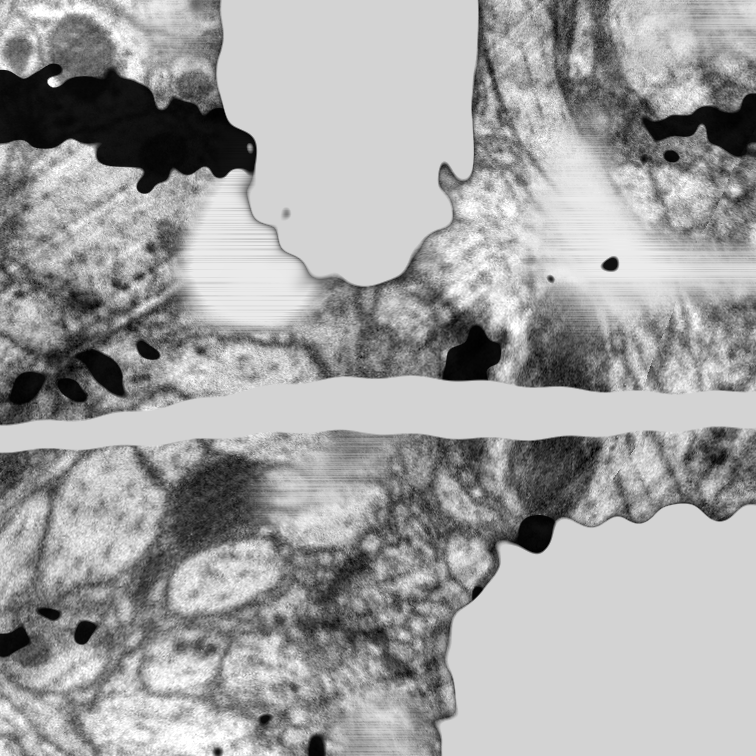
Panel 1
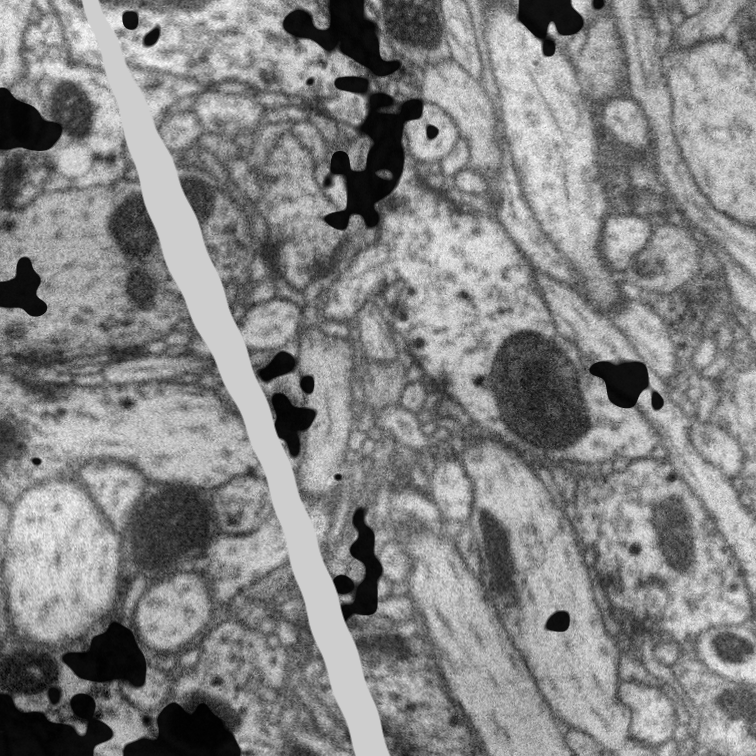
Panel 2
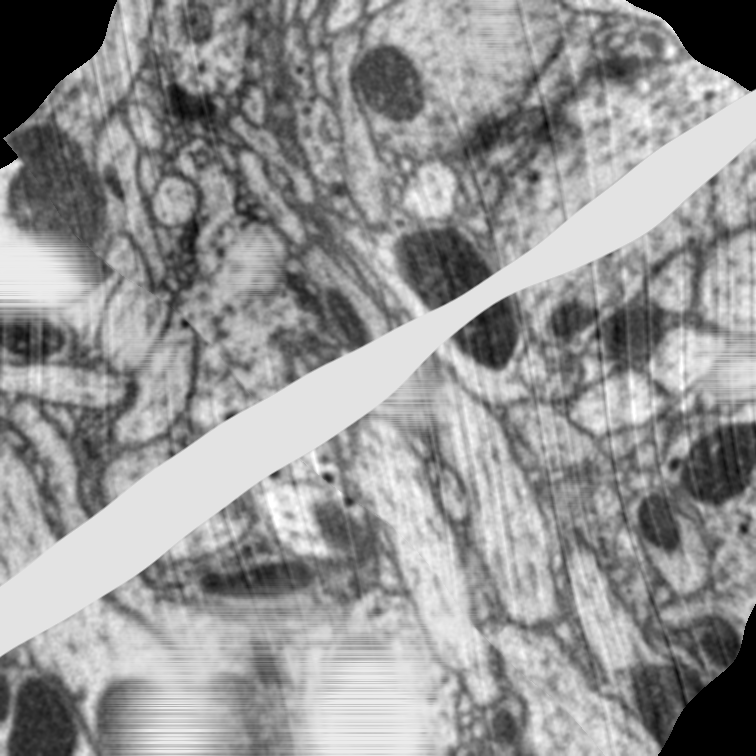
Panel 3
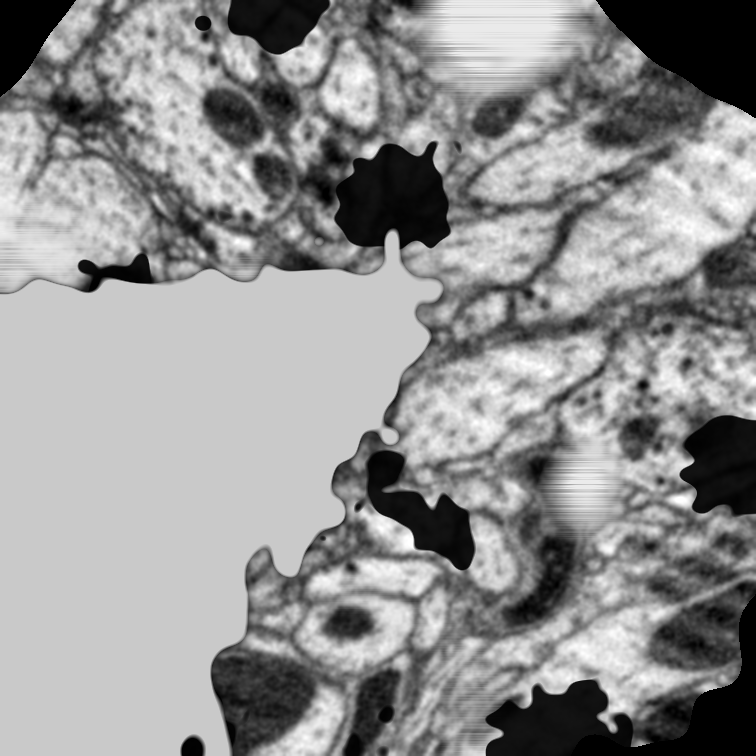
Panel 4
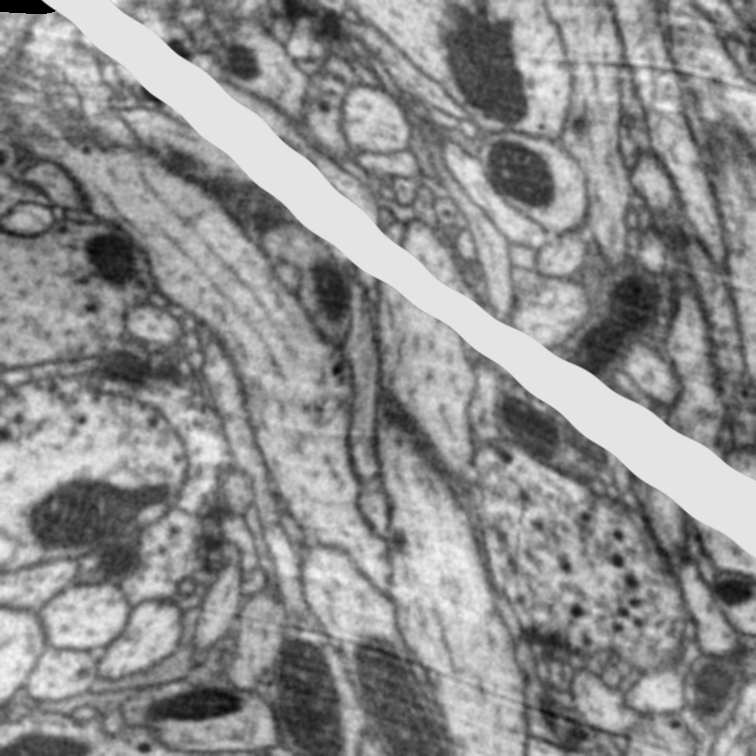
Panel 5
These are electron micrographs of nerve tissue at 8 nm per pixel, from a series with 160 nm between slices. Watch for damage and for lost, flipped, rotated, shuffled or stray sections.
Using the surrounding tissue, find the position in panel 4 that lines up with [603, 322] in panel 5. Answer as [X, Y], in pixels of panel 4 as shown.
[510, 549]

